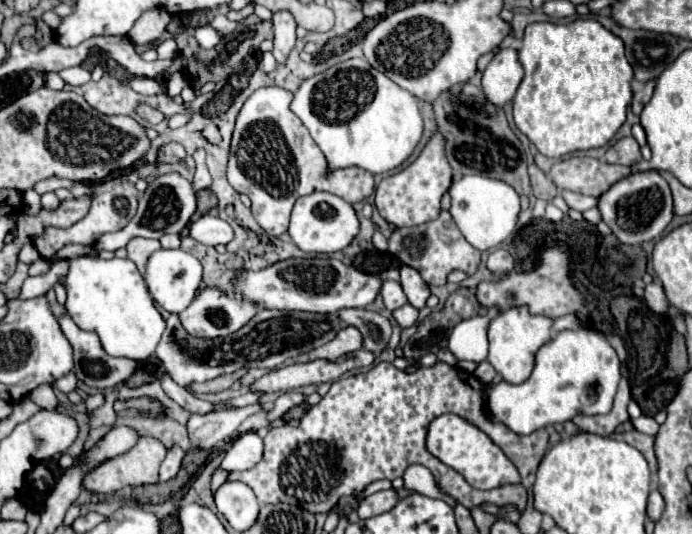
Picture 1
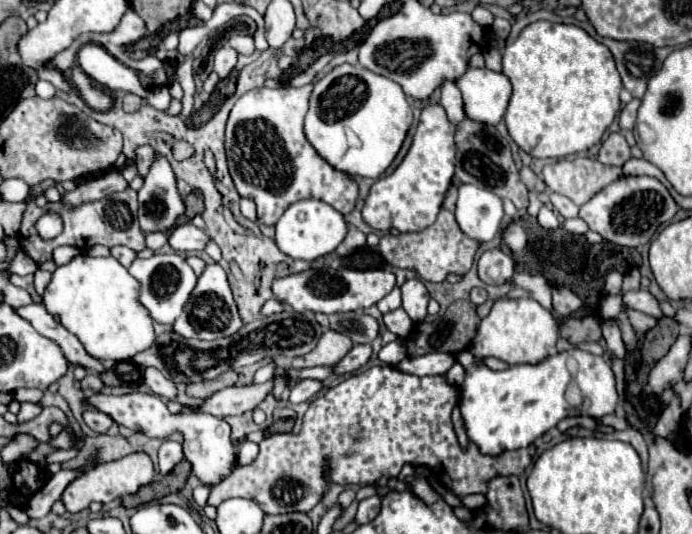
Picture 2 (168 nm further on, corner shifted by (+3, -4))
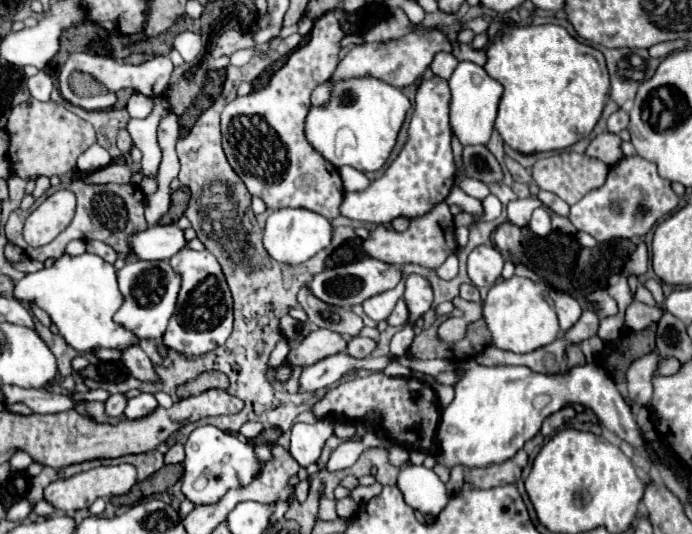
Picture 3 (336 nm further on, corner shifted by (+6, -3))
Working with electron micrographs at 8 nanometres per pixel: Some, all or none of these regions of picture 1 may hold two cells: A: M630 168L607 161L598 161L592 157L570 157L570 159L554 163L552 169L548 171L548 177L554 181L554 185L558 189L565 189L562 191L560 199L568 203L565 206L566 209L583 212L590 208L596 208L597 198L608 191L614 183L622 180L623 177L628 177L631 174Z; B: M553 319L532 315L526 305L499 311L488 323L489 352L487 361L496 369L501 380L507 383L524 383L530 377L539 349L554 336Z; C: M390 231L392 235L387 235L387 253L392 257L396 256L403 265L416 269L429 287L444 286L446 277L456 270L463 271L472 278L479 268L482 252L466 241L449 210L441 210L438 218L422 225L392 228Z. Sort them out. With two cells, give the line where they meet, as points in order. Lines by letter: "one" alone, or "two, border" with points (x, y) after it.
A: two, border (565, 190), (574, 190), (596, 198)
B: one
C: one

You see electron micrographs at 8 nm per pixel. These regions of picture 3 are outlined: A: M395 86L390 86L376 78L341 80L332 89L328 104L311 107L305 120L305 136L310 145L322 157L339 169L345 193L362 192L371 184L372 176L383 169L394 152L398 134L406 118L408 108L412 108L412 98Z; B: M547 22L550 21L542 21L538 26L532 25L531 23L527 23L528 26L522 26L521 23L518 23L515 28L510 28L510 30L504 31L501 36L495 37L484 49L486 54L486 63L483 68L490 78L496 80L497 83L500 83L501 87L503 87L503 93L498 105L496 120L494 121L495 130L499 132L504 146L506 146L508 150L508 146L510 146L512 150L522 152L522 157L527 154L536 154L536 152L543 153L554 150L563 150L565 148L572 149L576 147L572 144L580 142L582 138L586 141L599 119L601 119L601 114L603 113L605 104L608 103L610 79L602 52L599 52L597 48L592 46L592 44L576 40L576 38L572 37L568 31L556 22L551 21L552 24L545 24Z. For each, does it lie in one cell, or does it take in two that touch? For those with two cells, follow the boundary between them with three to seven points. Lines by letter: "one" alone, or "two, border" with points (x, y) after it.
A: two, border (339, 169), (344, 165), (351, 165), (370, 174)
B: one

